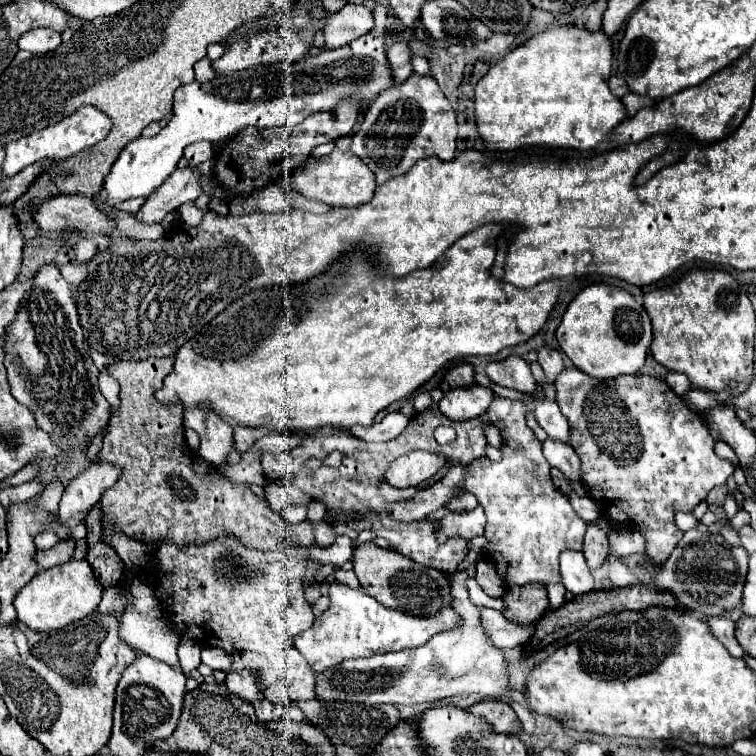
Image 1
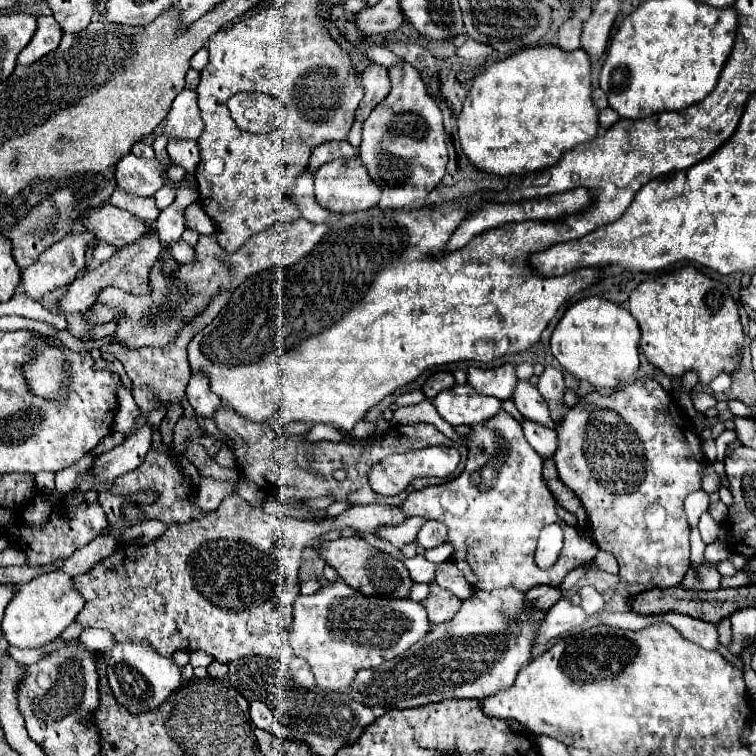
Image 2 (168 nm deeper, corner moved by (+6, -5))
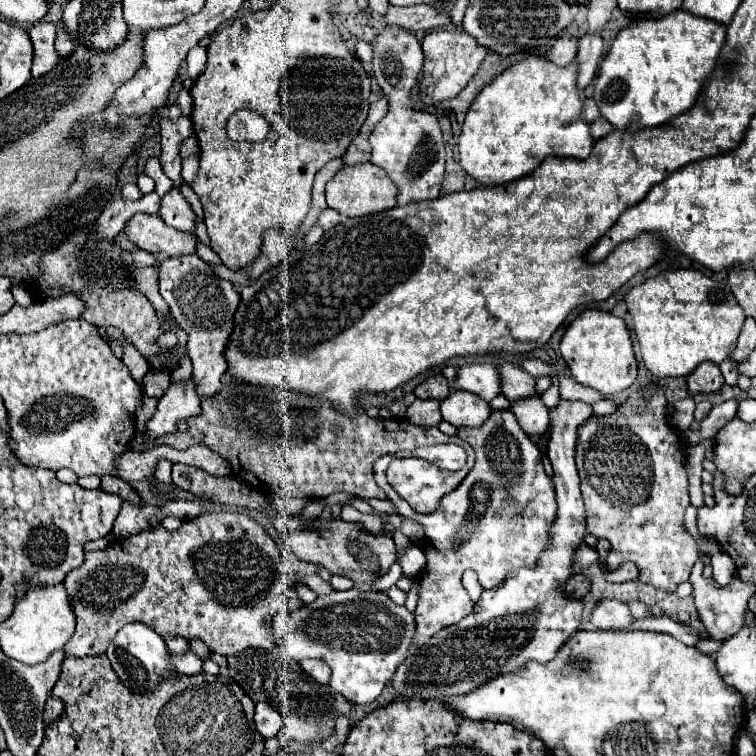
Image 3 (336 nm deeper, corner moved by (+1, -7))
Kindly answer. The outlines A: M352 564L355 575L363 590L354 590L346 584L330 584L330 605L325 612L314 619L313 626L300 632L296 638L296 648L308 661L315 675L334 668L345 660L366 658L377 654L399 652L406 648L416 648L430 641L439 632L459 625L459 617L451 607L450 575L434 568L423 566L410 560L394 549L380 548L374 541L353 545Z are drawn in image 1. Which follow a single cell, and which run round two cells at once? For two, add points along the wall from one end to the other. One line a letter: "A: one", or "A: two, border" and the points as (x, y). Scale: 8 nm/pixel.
A: two, border (362, 590), (388, 607), (401, 608), (414, 615), (429, 614), (441, 606), (450, 607)

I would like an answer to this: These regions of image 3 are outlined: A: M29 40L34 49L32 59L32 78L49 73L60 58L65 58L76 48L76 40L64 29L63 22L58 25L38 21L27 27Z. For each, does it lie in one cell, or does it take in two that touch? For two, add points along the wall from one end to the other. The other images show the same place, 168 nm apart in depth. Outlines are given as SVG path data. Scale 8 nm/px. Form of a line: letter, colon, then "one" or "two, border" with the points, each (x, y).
A: two, border (57, 26), (54, 46), (56, 53), (60, 57)

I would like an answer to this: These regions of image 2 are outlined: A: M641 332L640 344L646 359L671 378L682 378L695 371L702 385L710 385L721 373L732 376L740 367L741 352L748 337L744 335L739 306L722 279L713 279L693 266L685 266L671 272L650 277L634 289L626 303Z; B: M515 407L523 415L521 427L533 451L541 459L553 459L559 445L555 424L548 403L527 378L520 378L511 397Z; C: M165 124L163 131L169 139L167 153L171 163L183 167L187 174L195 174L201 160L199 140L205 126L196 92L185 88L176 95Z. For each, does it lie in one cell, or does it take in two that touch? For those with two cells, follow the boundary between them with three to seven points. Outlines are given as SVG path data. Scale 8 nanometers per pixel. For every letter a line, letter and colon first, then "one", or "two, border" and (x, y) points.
A: one
B: two, border (523, 419), (525, 418), (542, 424), (547, 428), (554, 429)
C: two, border (169, 142), (173, 139), (195, 140), (198, 142)

